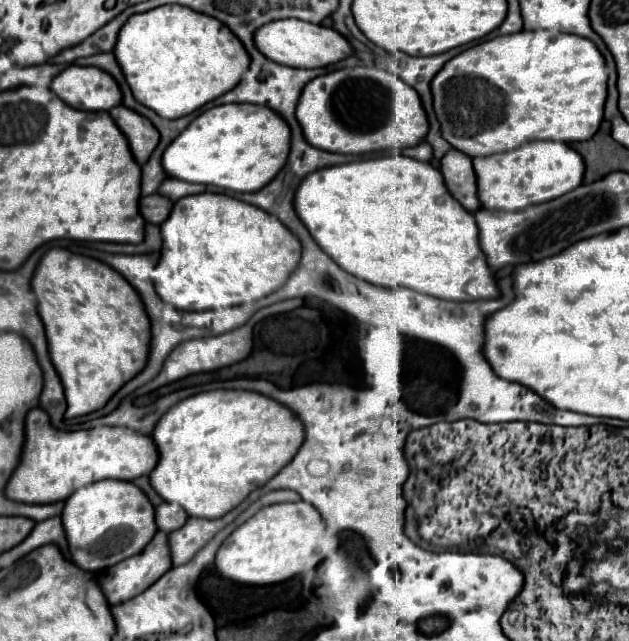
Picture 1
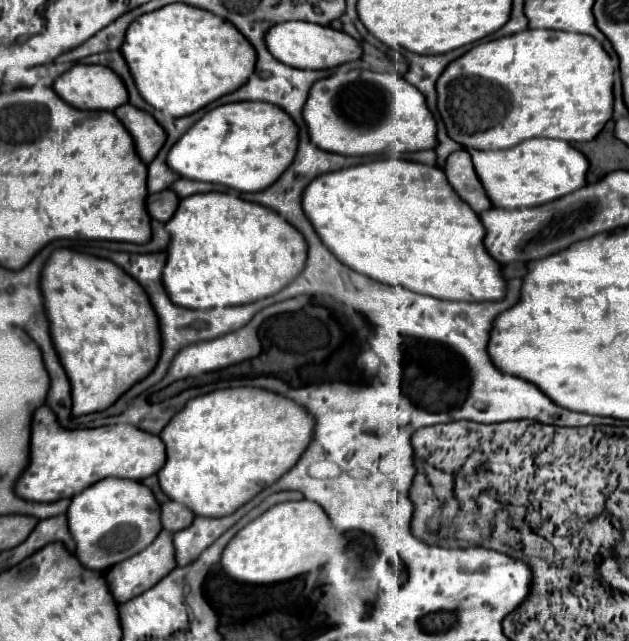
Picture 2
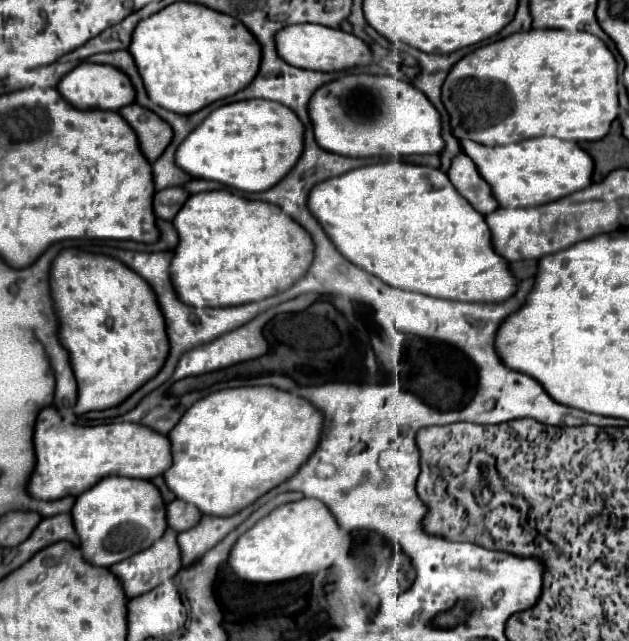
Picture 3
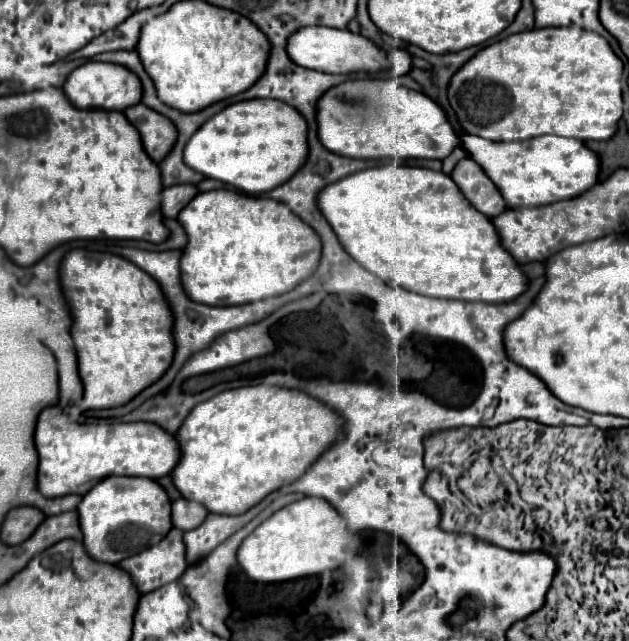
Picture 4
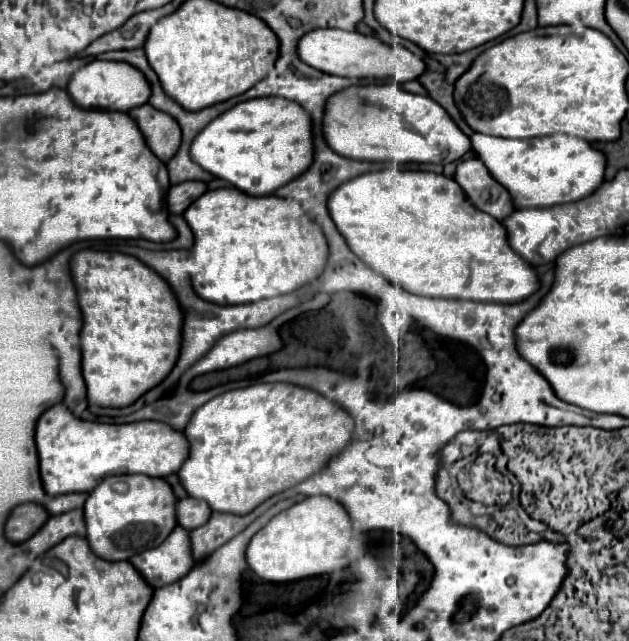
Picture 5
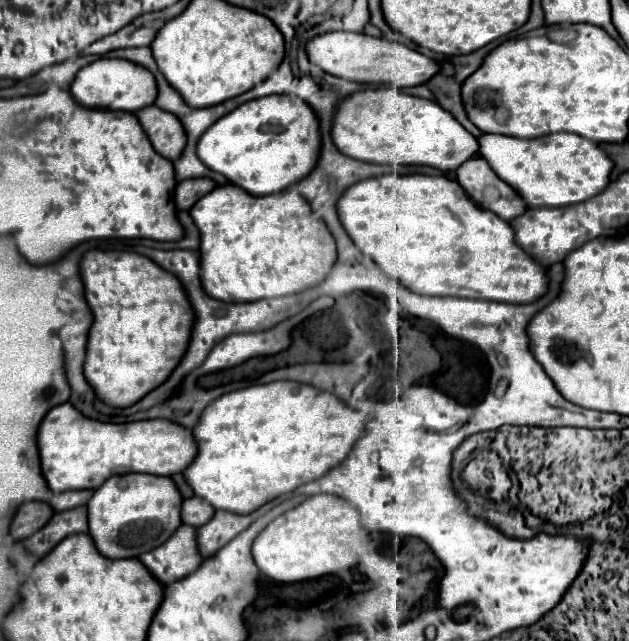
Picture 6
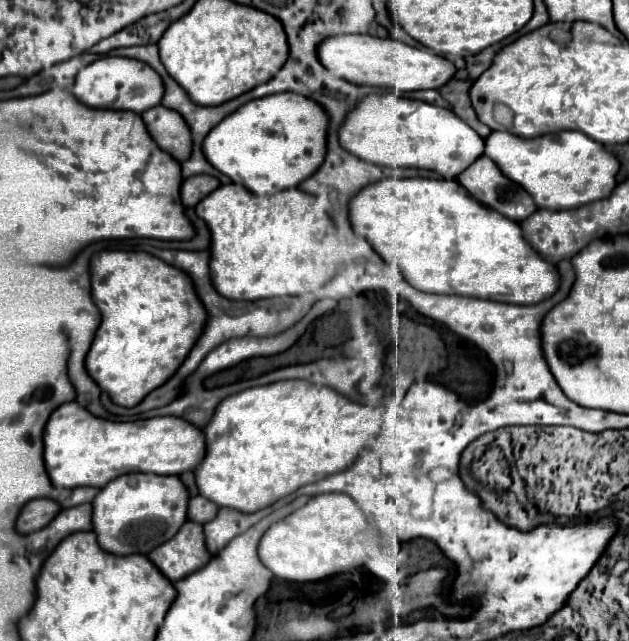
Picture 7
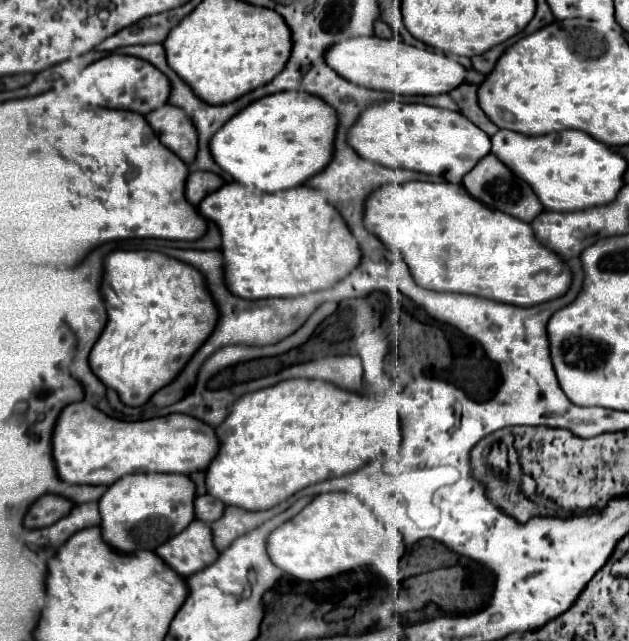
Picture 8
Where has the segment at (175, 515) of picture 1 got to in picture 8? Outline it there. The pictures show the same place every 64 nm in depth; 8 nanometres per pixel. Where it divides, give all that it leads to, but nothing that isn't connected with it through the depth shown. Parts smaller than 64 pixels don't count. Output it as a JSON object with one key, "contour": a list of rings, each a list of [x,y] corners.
{"contour":[[[208,494],[198,496],[194,500],[196,520],[212,524],[212,520],[218,520],[222,516],[222,512],[224,512],[224,504],[220,504],[220,500],[212,500],[212,496],[208,496]]]}

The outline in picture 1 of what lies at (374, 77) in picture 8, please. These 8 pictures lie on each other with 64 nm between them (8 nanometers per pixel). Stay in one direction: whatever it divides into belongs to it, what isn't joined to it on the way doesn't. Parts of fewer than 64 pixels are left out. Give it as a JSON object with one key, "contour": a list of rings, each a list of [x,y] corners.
{"contour":[[[298,18],[274,20],[274,22],[260,26],[254,32],[254,44],[266,58],[270,58],[276,64],[290,66],[290,68],[322,68],[322,66],[328,66],[342,58],[352,56],[352,46],[336,30],[324,28],[320,24],[310,24]]]}

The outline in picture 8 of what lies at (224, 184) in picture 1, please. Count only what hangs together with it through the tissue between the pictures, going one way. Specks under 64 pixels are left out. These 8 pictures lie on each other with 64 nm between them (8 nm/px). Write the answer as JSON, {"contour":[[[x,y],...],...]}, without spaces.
{"contour":[[[278,92],[264,96],[236,116],[232,116],[210,140],[210,154],[214,162],[228,172],[236,182],[254,186],[260,192],[278,192],[292,186],[300,186],[320,172],[332,158],[332,140],[336,134],[336,112],[324,104],[318,96],[308,92]]]}

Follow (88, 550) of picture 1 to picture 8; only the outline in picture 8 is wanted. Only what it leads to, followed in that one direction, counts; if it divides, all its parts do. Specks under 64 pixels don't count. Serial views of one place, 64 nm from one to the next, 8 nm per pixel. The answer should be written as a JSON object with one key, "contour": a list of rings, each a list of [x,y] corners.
{"contour":[[[128,474],[102,494],[100,530],[102,540],[118,552],[156,550],[180,534],[194,520],[194,484],[184,474]]]}

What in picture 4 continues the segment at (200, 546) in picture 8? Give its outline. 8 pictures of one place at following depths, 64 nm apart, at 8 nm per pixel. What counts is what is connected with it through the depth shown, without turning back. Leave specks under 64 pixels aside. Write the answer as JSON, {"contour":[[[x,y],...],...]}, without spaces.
{"contour":[[[172,528],[156,546],[118,564],[118,568],[128,572],[140,594],[152,592],[166,582],[174,582],[186,570],[188,564],[184,560],[184,544],[180,536],[182,532]]]}

